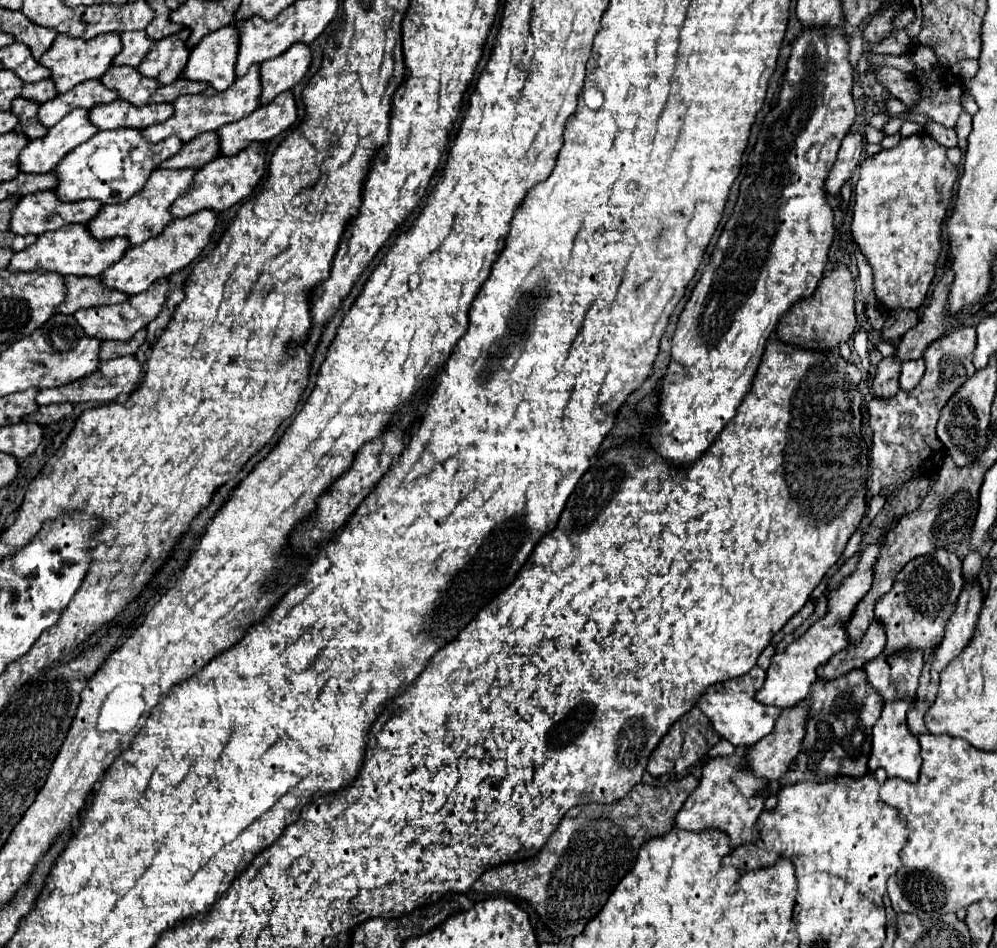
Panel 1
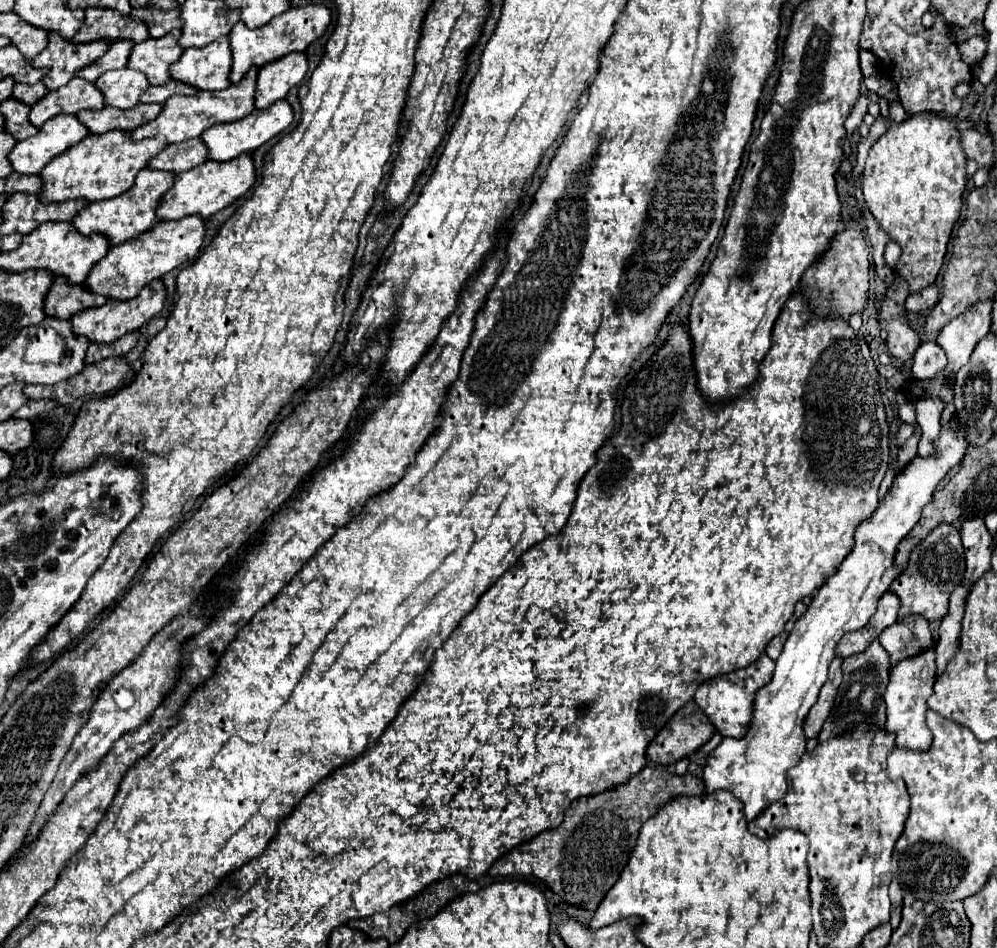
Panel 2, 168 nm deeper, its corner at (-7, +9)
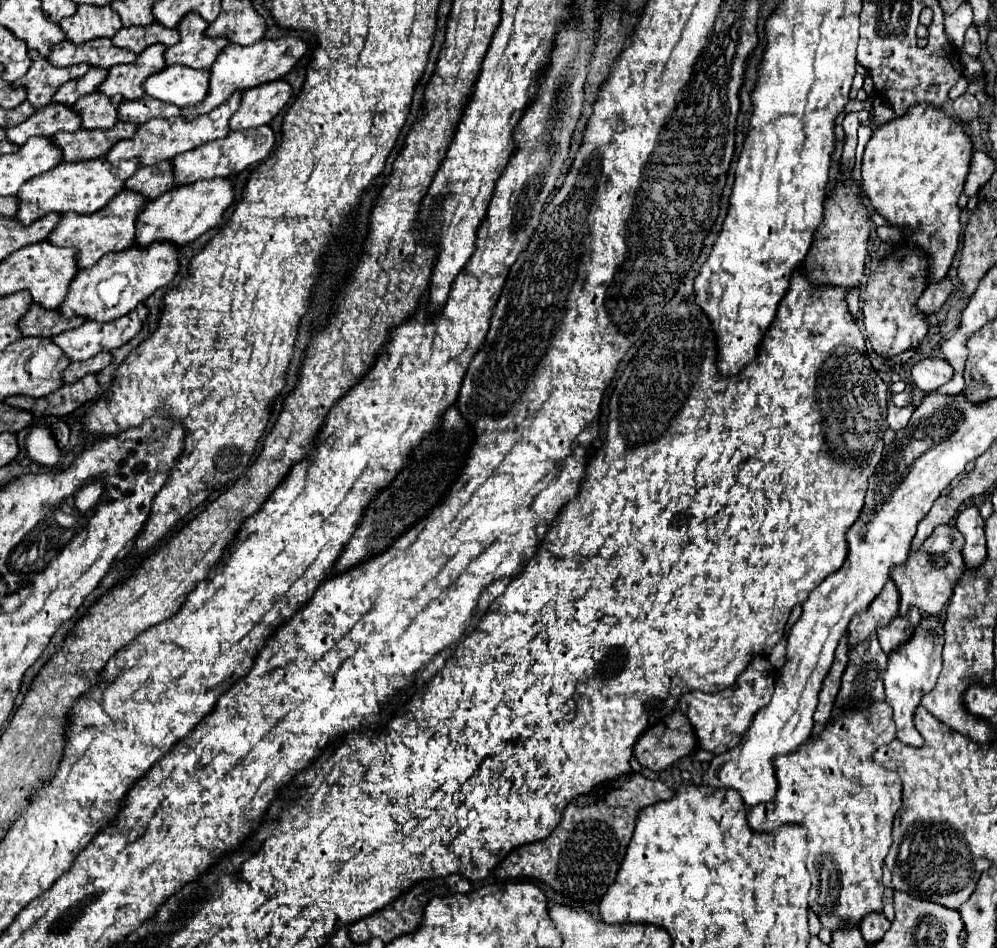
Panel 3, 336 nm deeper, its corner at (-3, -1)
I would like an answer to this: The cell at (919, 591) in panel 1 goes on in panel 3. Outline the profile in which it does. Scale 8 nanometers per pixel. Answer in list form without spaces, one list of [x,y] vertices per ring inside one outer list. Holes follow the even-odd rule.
[[[937,526],[933,534],[915,550],[909,554],[909,560],[905,564],[899,564],[893,568],[891,578],[899,588],[901,600],[899,600],[899,614],[905,614],[909,606],[917,606],[923,614],[939,614],[941,608],[949,602],[953,594],[953,584],[965,570],[965,562],[961,562],[961,548],[965,540],[961,532],[955,526]]]

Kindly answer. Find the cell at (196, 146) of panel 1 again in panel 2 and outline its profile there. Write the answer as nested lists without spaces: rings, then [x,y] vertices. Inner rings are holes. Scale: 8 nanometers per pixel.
[[[193,138],[193,142],[179,142],[179,144],[167,146],[167,150],[157,154],[149,162],[149,168],[181,174],[203,162],[205,162],[205,144],[201,142],[201,138]]]

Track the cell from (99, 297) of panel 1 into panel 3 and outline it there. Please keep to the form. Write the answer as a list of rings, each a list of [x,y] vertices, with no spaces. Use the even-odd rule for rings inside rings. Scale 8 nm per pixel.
[[[31,304],[27,314],[19,320],[19,330],[23,336],[57,336],[65,330],[79,328],[85,322],[85,318],[61,318],[57,310],[43,310],[37,304]]]

